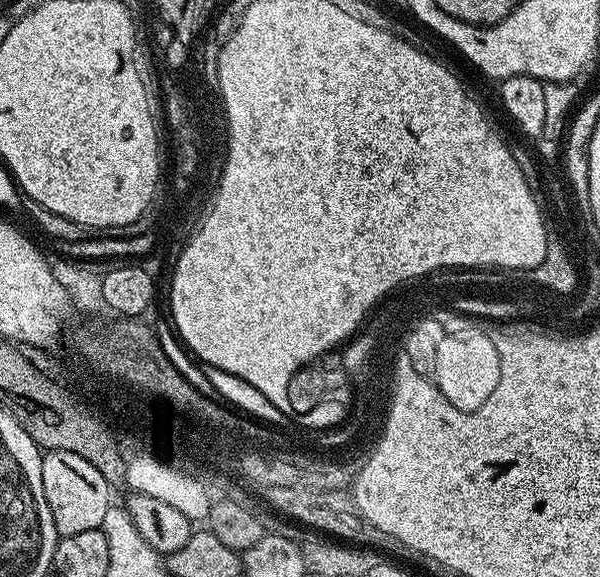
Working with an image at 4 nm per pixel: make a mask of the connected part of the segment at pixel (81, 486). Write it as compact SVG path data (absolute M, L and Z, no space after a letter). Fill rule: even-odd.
M70 450L43 453L42 490L46 494L46 506L50 506L50 518L54 518L57 537L103 528L104 519L113 503L113 489L106 478L102 478L102 470L90 466L82 454L70 454Z

